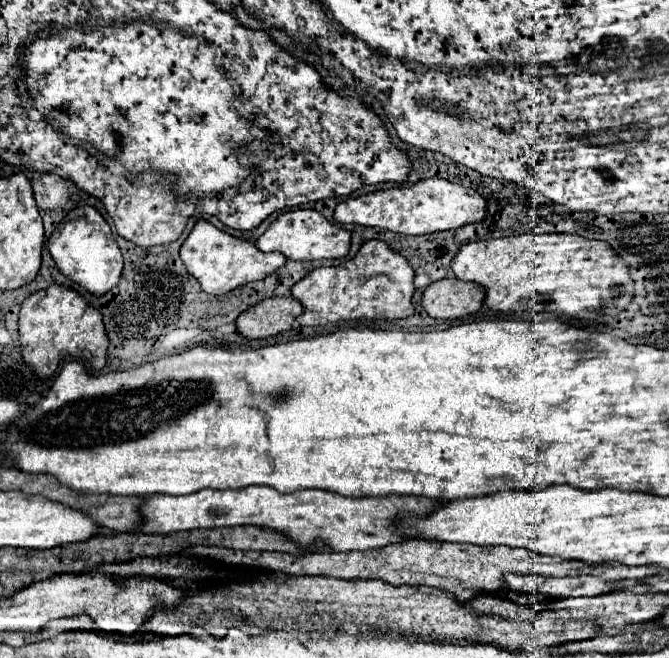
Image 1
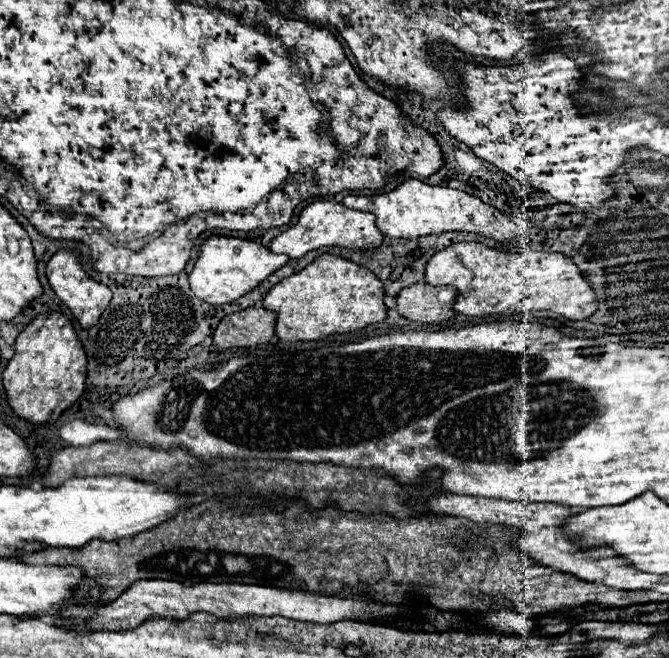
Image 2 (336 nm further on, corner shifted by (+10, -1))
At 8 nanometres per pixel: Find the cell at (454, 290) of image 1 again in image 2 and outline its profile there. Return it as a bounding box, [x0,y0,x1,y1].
[396,281,456,323]

